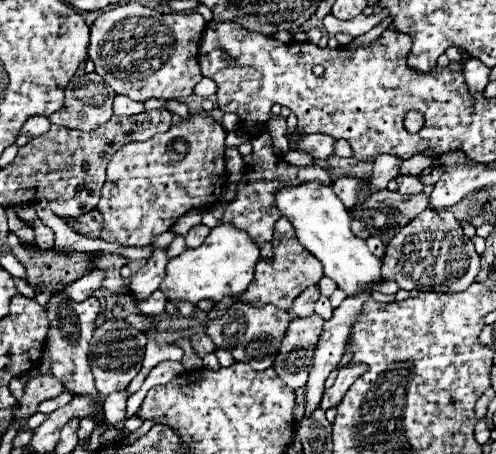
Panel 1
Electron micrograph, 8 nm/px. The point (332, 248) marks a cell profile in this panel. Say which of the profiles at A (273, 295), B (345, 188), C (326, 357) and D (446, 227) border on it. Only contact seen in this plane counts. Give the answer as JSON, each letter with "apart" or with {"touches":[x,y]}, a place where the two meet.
{"A":{"touches":[302,246]},"B":{"touches":[339,198]},"C":{"touches":[358,290]},"D":{"touches":[381,271]}}

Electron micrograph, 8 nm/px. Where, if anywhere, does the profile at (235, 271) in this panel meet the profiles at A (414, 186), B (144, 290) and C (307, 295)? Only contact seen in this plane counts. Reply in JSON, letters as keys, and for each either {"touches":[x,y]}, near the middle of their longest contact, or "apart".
{"A":"apart","B":{"touches":[164,274]},"C":"apart"}

